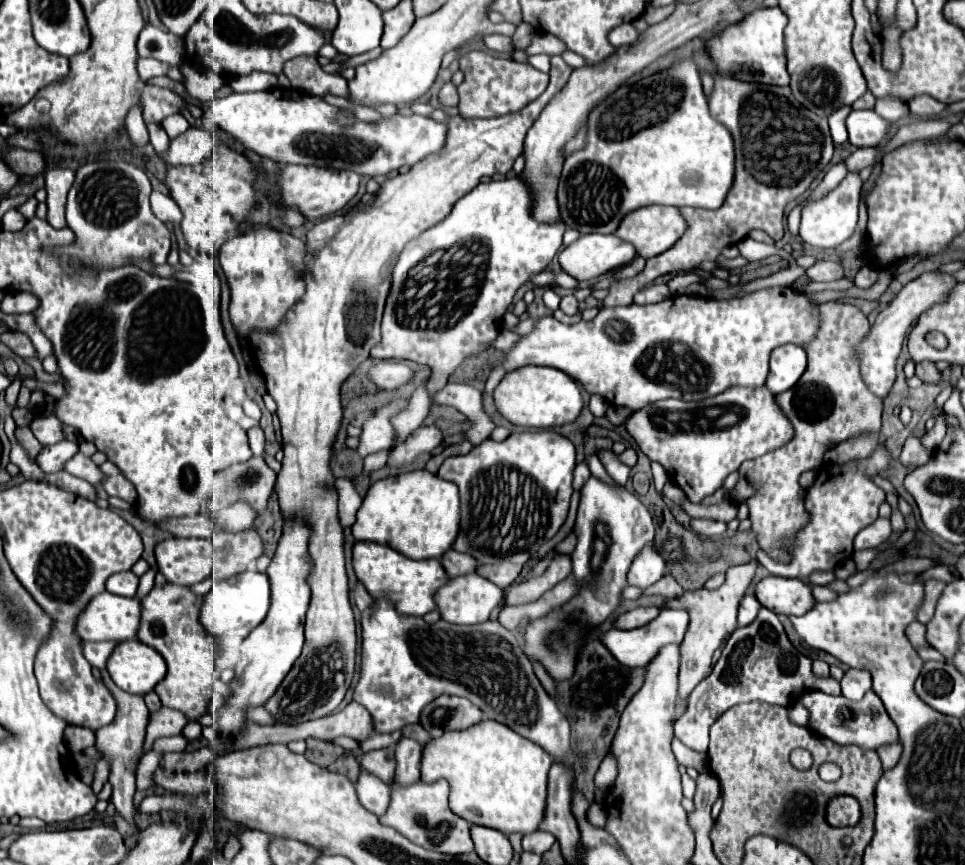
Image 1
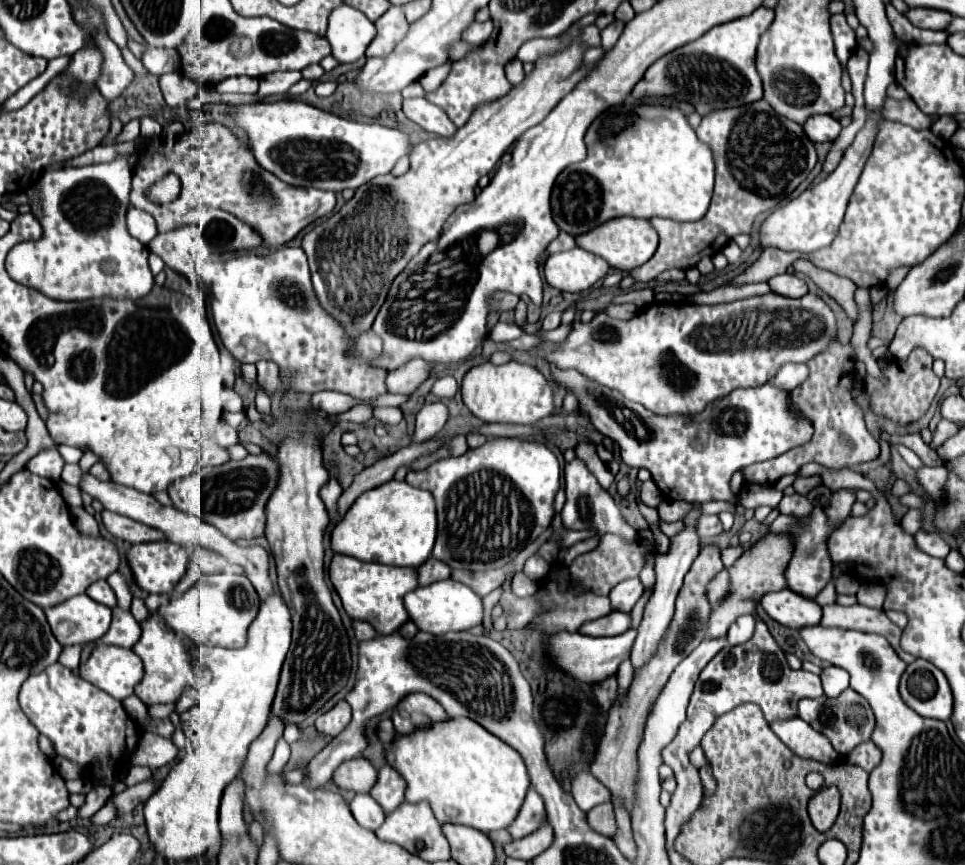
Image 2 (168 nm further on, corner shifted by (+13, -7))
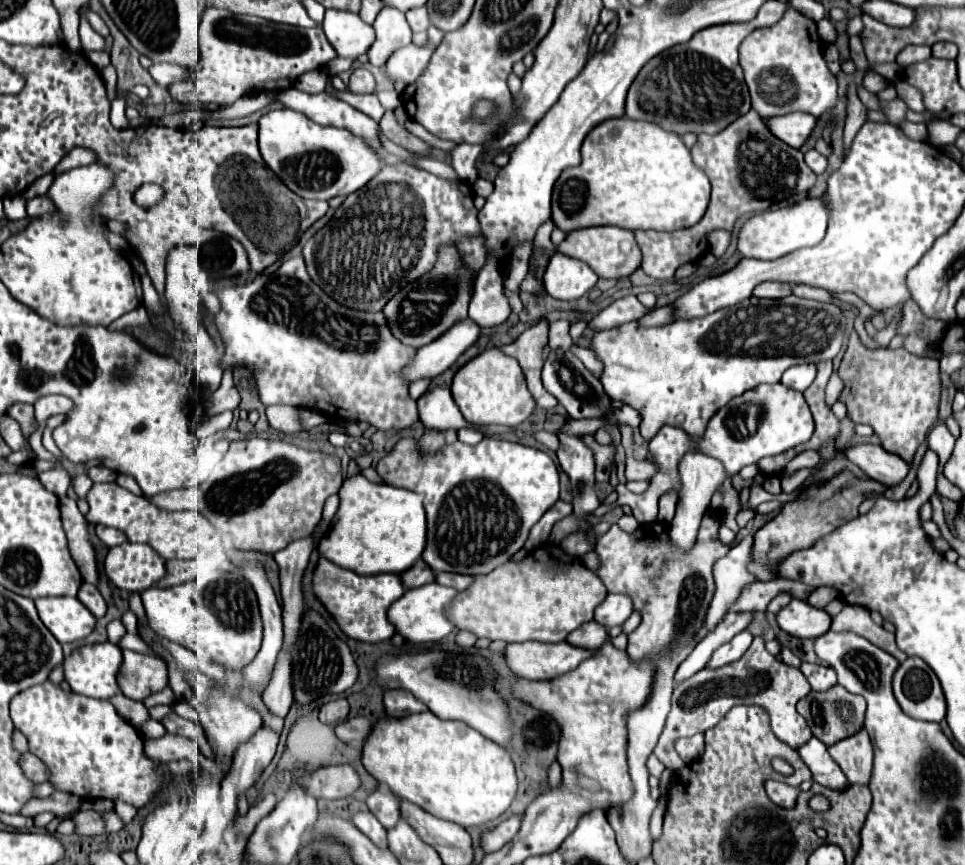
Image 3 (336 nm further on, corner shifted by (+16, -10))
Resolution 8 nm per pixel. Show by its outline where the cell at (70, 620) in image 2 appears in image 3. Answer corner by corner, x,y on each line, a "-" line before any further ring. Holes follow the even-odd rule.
46,596
36,598
34,604
40,620
58,638
60,644
82,640
96,626
96,618
84,604
78,602
78,598

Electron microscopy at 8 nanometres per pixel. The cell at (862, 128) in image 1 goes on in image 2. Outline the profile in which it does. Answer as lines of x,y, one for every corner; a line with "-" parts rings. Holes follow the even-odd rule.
817,115
815,119
807,119
807,123
803,125
807,129
807,137
811,141
835,141
843,127
837,119
833,119
831,115

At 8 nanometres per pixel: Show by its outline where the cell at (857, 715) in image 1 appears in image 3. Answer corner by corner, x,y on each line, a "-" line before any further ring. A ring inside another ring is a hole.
836,684
824,692
810,692
808,696
804,696
798,704
796,704
796,710
800,716
804,716
804,720
808,722
812,734
824,742
826,746
828,744
834,744
834,742
840,742
852,734
856,734
858,730
864,728
864,712
866,712
866,700
862,696
856,696
856,694
850,694
844,686

